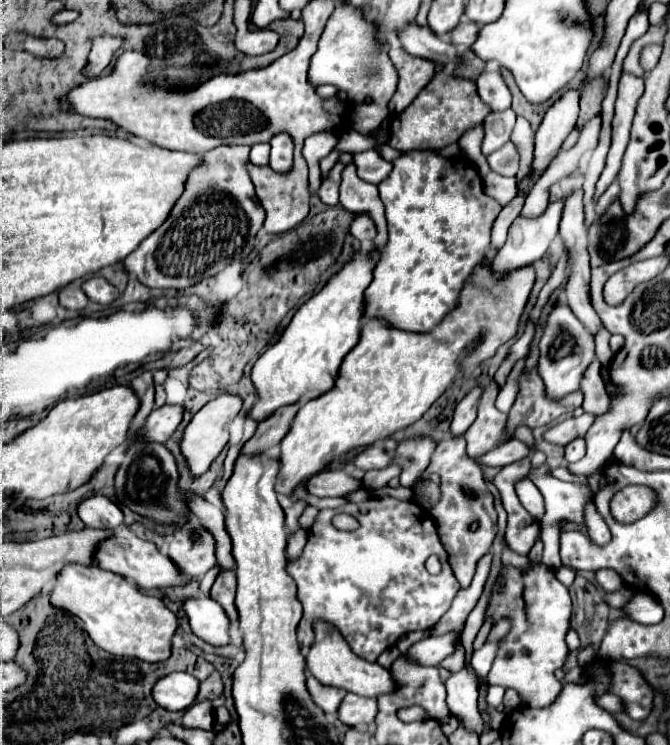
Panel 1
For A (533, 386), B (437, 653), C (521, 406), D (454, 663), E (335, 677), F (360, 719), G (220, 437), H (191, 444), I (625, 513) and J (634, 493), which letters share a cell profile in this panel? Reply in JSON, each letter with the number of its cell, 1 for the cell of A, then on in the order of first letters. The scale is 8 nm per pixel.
{"A":1,"B":2,"C":1,"D":3,"E":4,"F":5,"G":6,"H":6,"I":7,"J":7}

